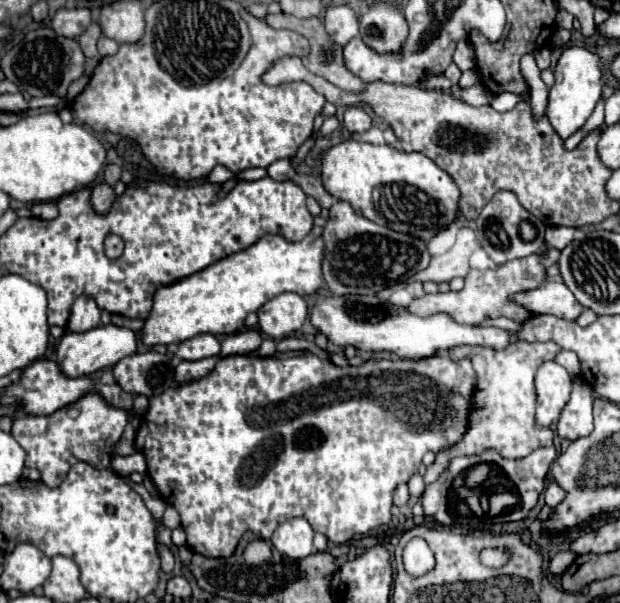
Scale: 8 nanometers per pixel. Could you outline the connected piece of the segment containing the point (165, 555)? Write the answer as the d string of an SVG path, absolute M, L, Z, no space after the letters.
M158 540L158 554L160 554L160 560L162 560L162 570L164 572L172 572L174 570L174 564L176 564L176 558L174 558L172 548L168 548L166 544L162 544Z

